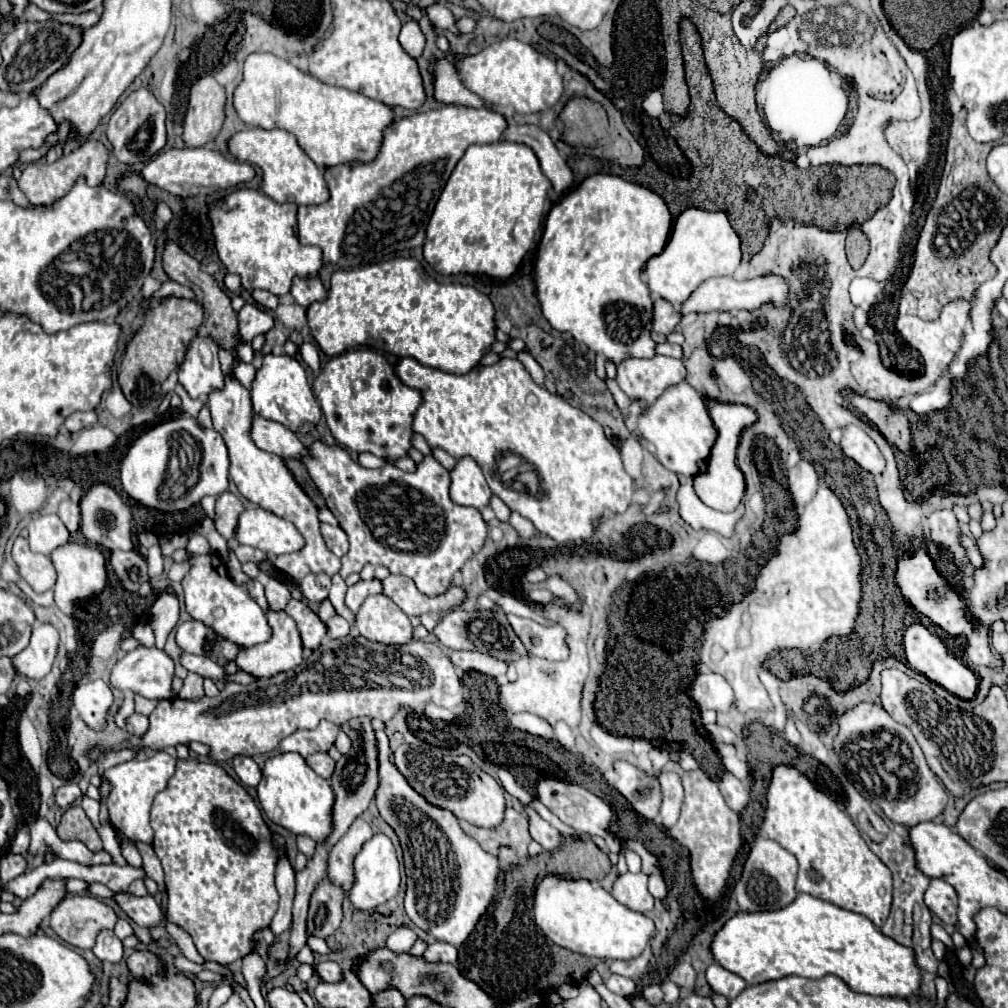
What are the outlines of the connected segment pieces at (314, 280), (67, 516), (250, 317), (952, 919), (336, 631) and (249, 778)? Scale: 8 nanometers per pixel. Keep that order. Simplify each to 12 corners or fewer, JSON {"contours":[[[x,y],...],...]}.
{"contours":[[[295,276],[291,296],[299,306],[325,298],[317,276]],[[63,500],[59,518],[69,532],[75,532],[81,522],[79,504]],[[253,304],[239,316],[239,334],[245,342],[265,334],[273,316]],[[933,878],[925,892],[927,908],[945,924],[957,924],[957,894]],[[339,614],[325,622],[329,638],[343,638],[351,630]],[[237,756],[233,770],[241,784],[257,786],[261,768],[253,758]]]}

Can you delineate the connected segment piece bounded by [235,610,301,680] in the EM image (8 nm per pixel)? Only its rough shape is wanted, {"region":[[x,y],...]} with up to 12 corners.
{"region":[[267,612],[271,640],[235,664],[271,678],[301,664],[301,638],[285,612]]}

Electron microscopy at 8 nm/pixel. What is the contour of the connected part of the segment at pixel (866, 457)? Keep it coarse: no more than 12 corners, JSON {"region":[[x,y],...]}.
{"region":[[855,424],[838,444],[873,476],[885,469],[877,444]]}

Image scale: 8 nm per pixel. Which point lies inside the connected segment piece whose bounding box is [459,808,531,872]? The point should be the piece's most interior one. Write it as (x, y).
(509, 842)

